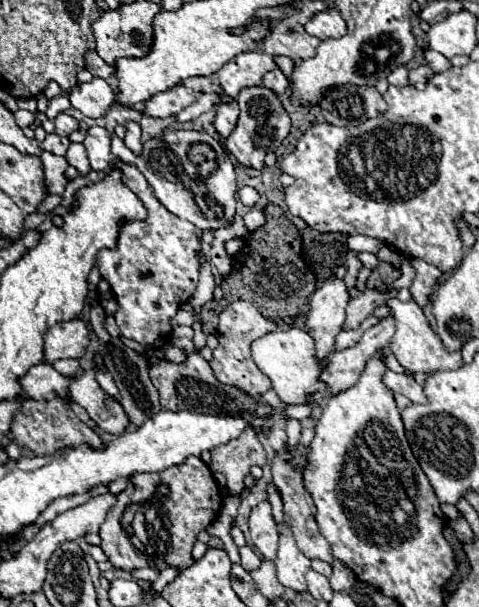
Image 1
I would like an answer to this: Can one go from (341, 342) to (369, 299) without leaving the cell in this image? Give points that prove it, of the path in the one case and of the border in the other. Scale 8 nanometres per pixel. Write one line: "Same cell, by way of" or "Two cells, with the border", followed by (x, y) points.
Two cells, with the border (343, 329), (356, 329), (368, 316), (372, 315)

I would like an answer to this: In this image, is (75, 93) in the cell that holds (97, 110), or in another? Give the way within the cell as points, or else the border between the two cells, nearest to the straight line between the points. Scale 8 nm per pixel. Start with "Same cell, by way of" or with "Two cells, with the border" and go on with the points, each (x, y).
Same cell, by way of (85, 103)

